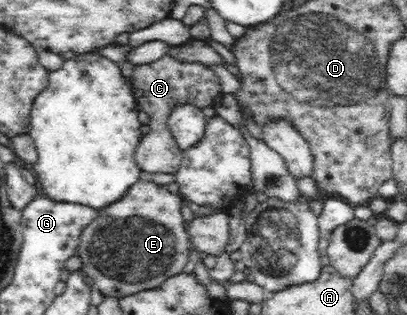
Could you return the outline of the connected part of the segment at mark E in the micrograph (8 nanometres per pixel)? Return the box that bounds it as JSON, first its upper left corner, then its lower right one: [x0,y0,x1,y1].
[77,181,189,298]

